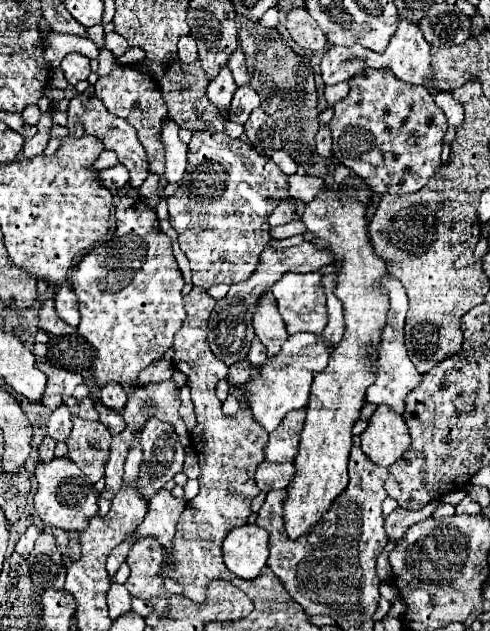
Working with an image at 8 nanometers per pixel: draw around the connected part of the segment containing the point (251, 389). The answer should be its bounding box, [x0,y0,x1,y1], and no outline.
[246,266,344,432]

